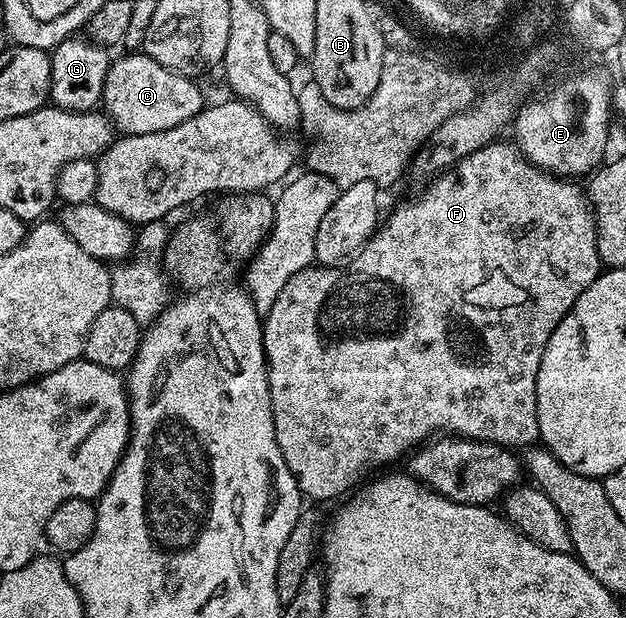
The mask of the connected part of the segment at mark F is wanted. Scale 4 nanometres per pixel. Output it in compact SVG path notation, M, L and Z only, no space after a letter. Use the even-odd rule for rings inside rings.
M496 140L485 148L465 156L456 166L443 171L434 182L426 183L422 187L423 194L417 195L412 202L401 203L388 218L386 215L385 221L371 235L371 239L363 245L362 250L342 268L318 264L309 265L301 272L297 272L297 276L293 276L293 280L289 280L289 284L285 284L285 288L281 288L281 296L277 296L277 300L273 300L273 308L269 308L269 312L263 318L263 351L267 357L273 424L277 432L277 444L281 448L281 456L285 456L285 464L289 464L289 472L293 472L304 499L316 498L319 502L327 502L330 498L340 497L339 499L342 499L348 493L346 490L362 474L367 474L370 470L377 469L378 466L387 466L390 462L397 461L398 458L404 457L403 459L406 459L416 448L444 432L461 438L475 438L478 442L496 442L498 446L508 448L516 448L515 446L526 448L534 446L540 441L539 425L537 424L537 388L535 385L537 384L537 368L541 368L541 356L545 356L545 344L549 344L549 336L553 336L553 328L557 328L557 324L561 324L561 320L565 320L569 308L573 308L573 304L577 304L577 296L581 296L581 292L585 292L585 288L589 288L589 284L593 284L593 280L599 278L601 263L597 252L595 216L591 213L591 204L584 187L578 181L556 178L554 174L549 174L546 170L539 170L510 141L507 141L508 143L503 141Z

